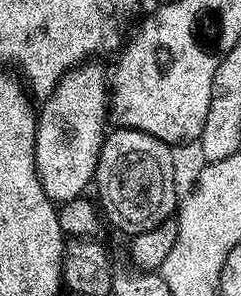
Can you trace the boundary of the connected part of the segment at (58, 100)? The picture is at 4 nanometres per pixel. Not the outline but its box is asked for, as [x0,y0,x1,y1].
[34,62,109,204]

